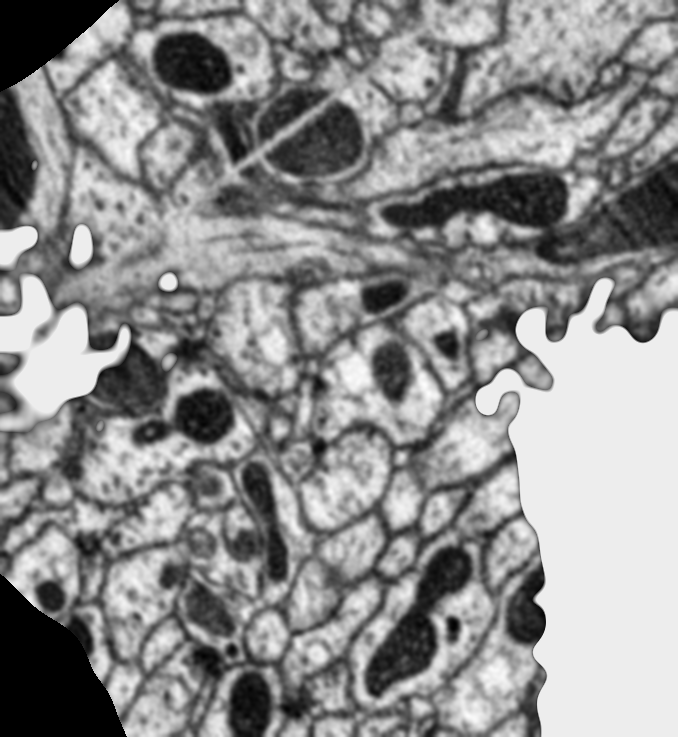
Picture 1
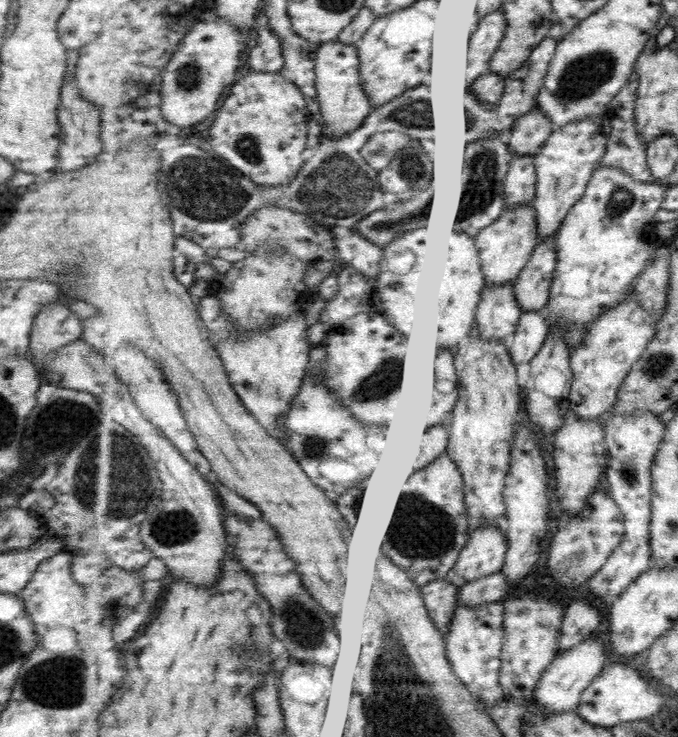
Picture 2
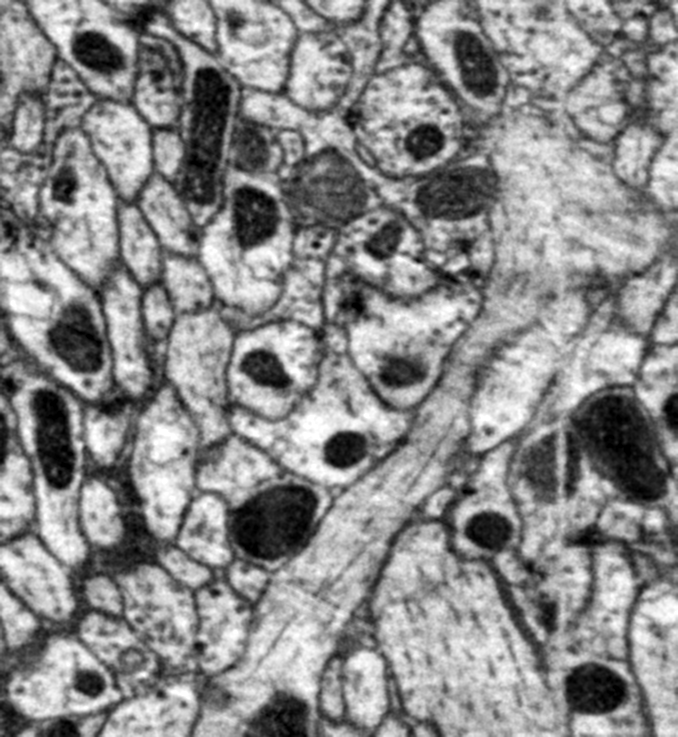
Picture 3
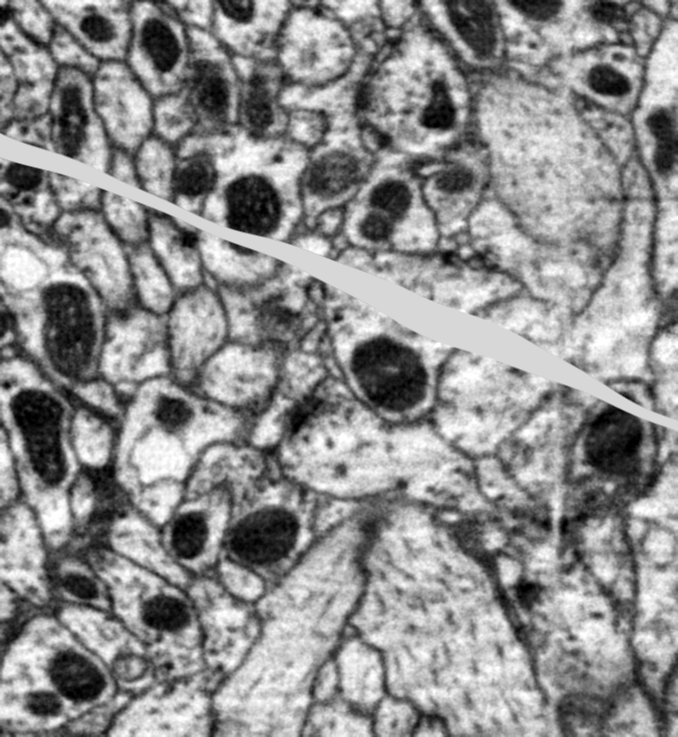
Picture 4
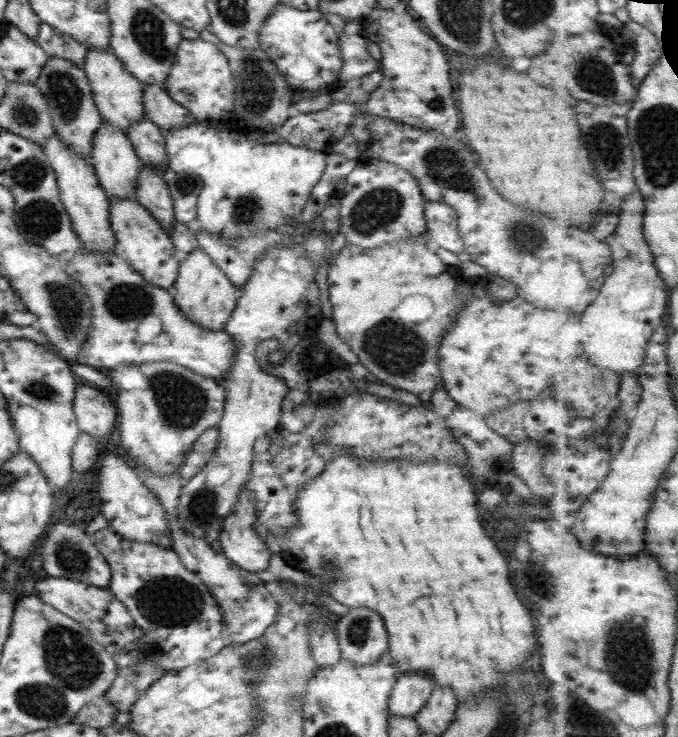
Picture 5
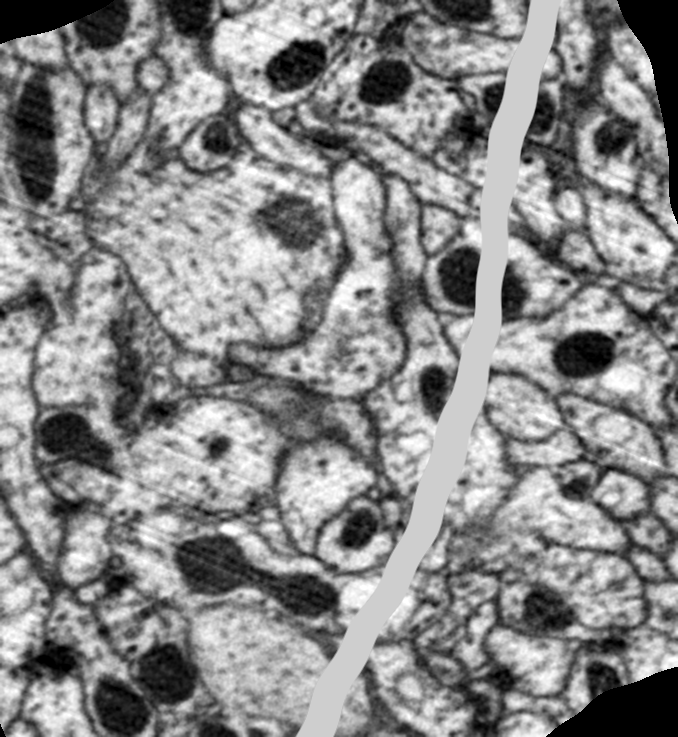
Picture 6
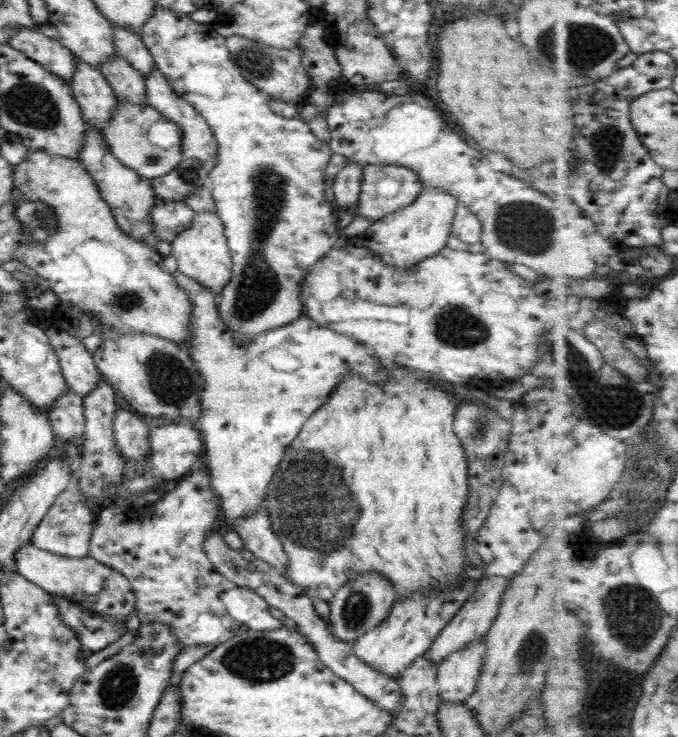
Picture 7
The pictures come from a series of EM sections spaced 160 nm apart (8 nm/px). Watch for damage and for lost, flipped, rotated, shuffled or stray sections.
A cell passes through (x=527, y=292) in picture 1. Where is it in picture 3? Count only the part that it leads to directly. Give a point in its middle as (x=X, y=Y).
(x=272, y=514)

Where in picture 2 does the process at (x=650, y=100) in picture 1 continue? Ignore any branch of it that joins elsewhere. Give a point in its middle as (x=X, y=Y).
(x=307, y=686)

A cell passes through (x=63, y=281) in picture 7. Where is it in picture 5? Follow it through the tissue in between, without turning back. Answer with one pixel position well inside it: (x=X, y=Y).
(x=120, y=300)

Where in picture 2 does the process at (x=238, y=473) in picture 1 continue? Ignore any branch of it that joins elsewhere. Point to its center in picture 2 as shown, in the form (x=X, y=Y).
(x=478, y=199)

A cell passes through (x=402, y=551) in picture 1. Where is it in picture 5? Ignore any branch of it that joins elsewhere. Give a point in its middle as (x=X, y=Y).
(x=115, y=163)

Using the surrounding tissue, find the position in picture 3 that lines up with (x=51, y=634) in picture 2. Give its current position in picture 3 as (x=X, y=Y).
(x=600, y=638)

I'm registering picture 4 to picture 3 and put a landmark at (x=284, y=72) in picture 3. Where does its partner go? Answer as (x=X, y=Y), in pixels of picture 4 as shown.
(x=289, y=61)

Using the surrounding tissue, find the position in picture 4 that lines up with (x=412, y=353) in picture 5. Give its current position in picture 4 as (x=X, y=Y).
(x=404, y=372)

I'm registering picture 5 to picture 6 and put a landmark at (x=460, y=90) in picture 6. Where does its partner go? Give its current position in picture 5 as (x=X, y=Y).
(x=102, y=562)

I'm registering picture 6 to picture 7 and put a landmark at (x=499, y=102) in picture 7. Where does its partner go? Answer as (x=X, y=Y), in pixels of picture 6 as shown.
(x=282, y=672)

